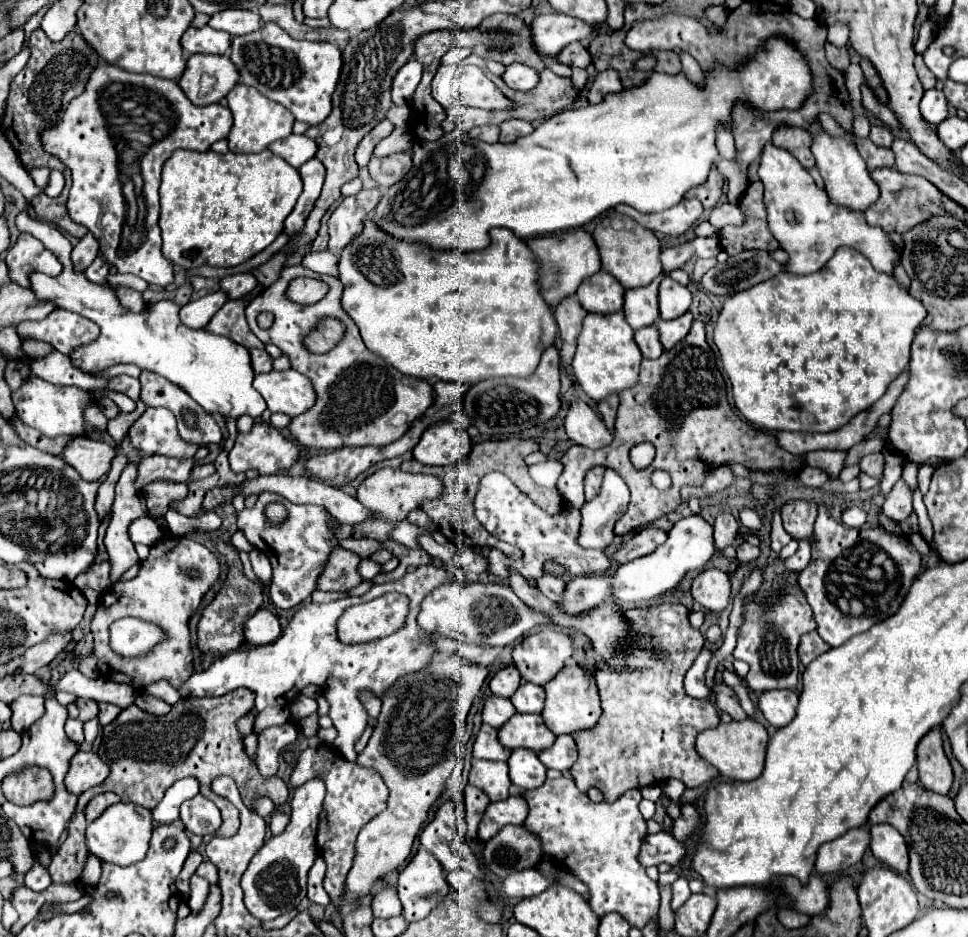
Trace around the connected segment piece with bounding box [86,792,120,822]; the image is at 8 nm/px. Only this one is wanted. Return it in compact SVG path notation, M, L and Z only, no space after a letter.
M106 792L106 794L94 796L94 798L88 802L88 806L86 806L86 820L88 820L88 822L96 820L108 806L112 806L112 804L116 804L116 802L120 802L120 796L118 796L118 794Z

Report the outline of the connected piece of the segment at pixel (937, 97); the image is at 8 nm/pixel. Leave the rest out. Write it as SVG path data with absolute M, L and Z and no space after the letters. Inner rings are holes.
M936 88L926 90L920 102L920 112L928 124L940 124L948 116L948 104L946 104L944 92Z

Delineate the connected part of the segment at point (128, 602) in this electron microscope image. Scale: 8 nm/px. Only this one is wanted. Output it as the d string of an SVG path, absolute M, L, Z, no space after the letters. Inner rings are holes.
M166 534L158 544L150 548L150 554L144 562L140 562L140 572L136 578L128 582L114 584L100 600L98 612L92 620L92 634L94 634L94 654L98 656L98 666L104 678L114 682L124 682L136 688L138 692L146 686L166 680L176 690L194 674L194 654L190 646L190 628L188 620L200 606L204 594L212 588L212 584L220 578L220 562L216 556L202 544L186 536L172 536ZM198 568L198 578L182 576L184 570ZM124 616L136 616L142 620L156 622L168 632L168 640L158 644L148 656L126 660L114 654L108 646L108 626Z

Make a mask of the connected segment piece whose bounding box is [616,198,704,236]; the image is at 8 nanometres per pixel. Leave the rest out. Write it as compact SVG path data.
M684 198L680 204L658 212L658 214L640 214L630 206L616 206L618 214L626 214L632 220L636 220L640 226L648 228L648 230L656 230L656 232L664 232L670 236L680 236L682 232L686 232L700 216L702 216L702 202L692 198Z

